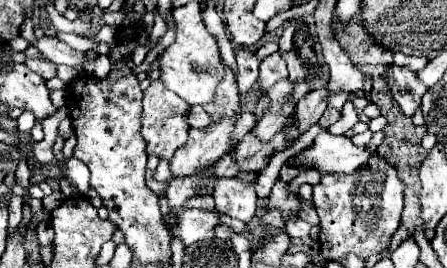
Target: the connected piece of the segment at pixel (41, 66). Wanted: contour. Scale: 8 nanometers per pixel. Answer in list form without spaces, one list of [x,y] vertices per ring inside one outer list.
[[[25,57],[25,65],[31,71],[39,73],[43,79],[55,77],[55,71],[57,71],[57,65],[53,61],[49,61],[49,59],[31,59],[31,57]]]

